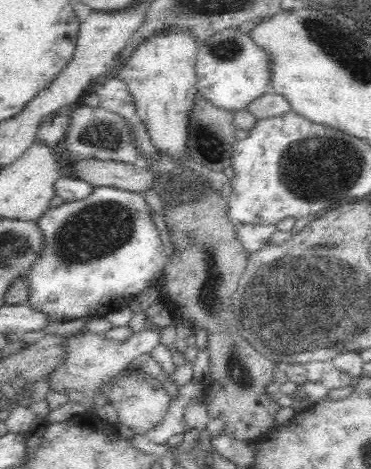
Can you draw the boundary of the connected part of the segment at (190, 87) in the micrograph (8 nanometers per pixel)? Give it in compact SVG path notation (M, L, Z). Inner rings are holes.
M178 28L163 30L161 34L157 32L153 34L153 38L143 40L138 47L135 47L134 53L126 60L117 74L127 85L136 106L136 118L141 119L143 125L147 127L155 148L173 158L178 158L181 162L190 160L185 141L188 135L188 116L193 108L194 98L199 95L196 87L196 62L200 43L189 32L182 32Z

